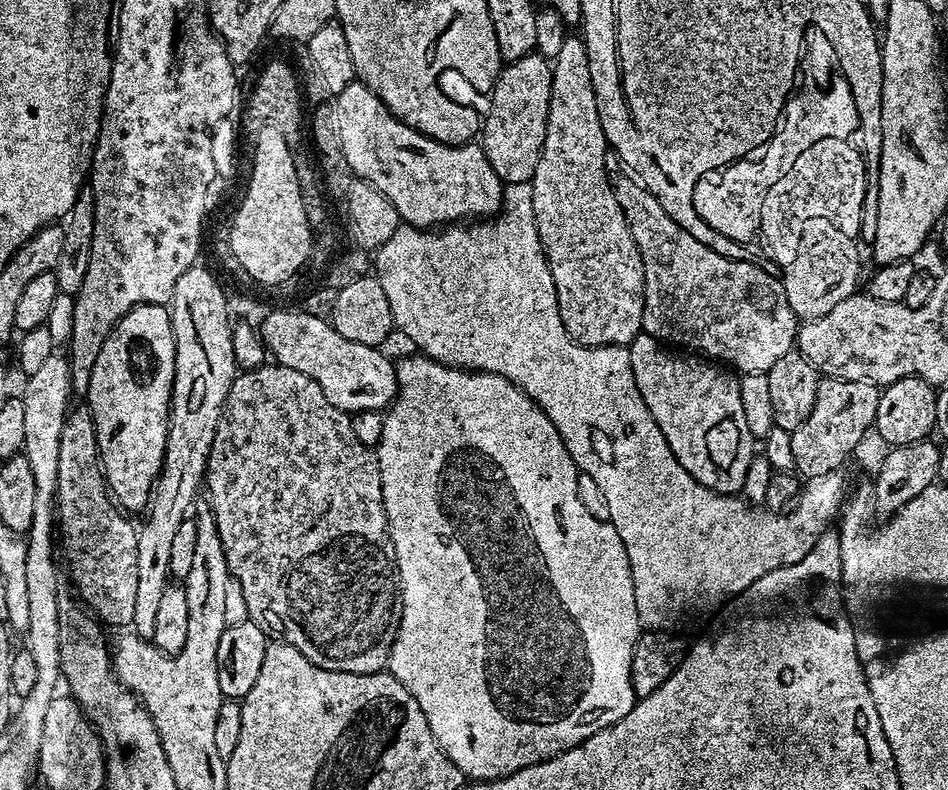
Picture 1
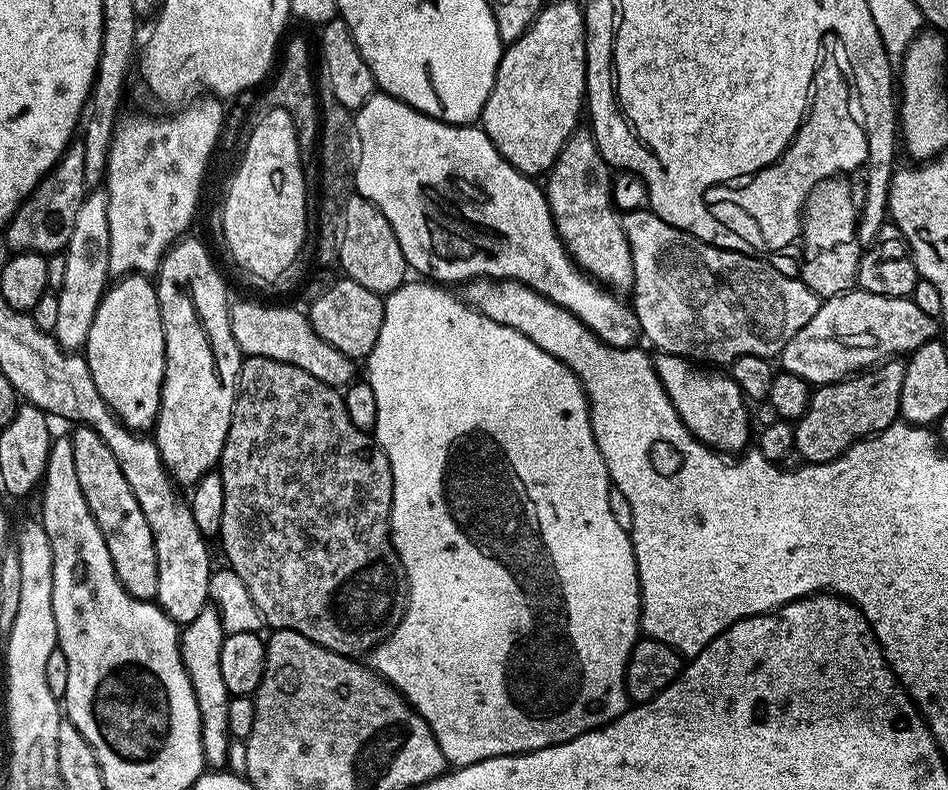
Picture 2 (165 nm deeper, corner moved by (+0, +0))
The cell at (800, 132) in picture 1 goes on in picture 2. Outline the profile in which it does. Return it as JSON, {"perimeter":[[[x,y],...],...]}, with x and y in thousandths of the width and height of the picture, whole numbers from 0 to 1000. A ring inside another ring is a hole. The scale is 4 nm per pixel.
{"perimeter":[[[865,35],[865,41],[861,41],[861,66],[852,66],[848,137],[844,137],[844,152],[840,152],[840,162],[831,167],[827,187],[823,187],[814,203],[797,208],[797,213],[785,213],[785,218],[772,218],[772,223],[759,223],[759,228],[743,233],[743,243],[738,243],[743,268],[747,268],[759,289],[767,286],[772,299],[780,299],[782,310],[794,320],[823,319],[830,309],[839,304],[841,308],[846,294],[848,254],[857,237],[883,220],[910,214],[916,201],[911,158],[899,148],[901,137],[895,133],[895,122],[897,127],[886,41],[882,41],[882,35]]]}

